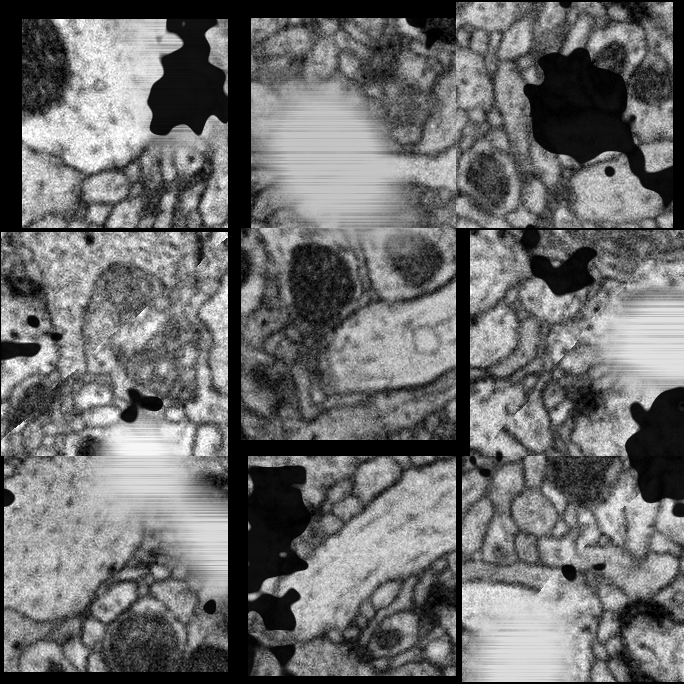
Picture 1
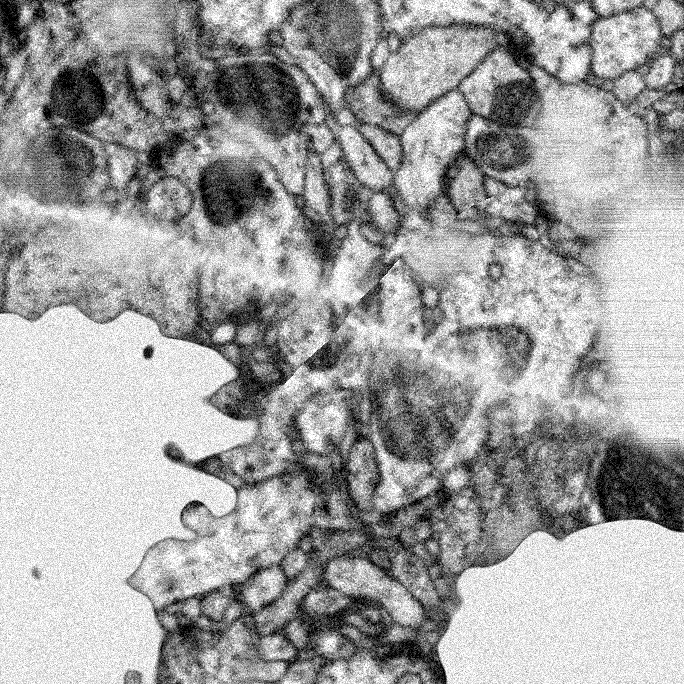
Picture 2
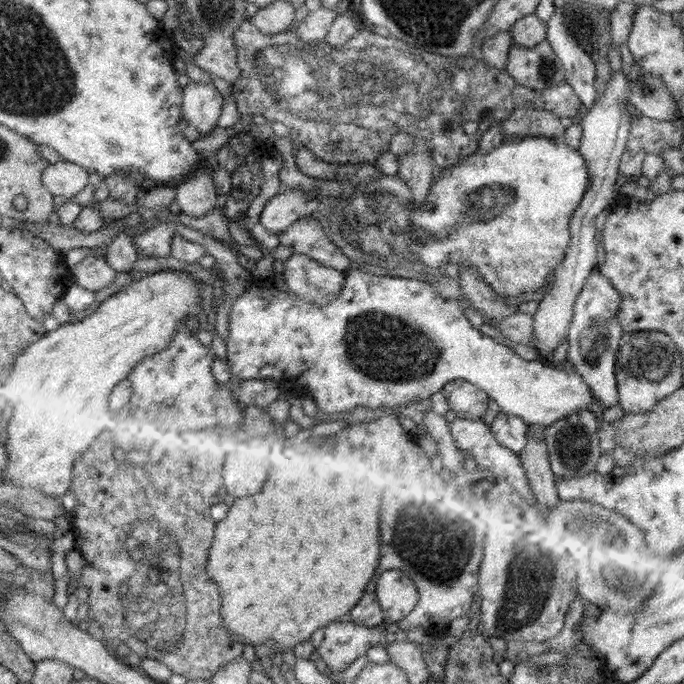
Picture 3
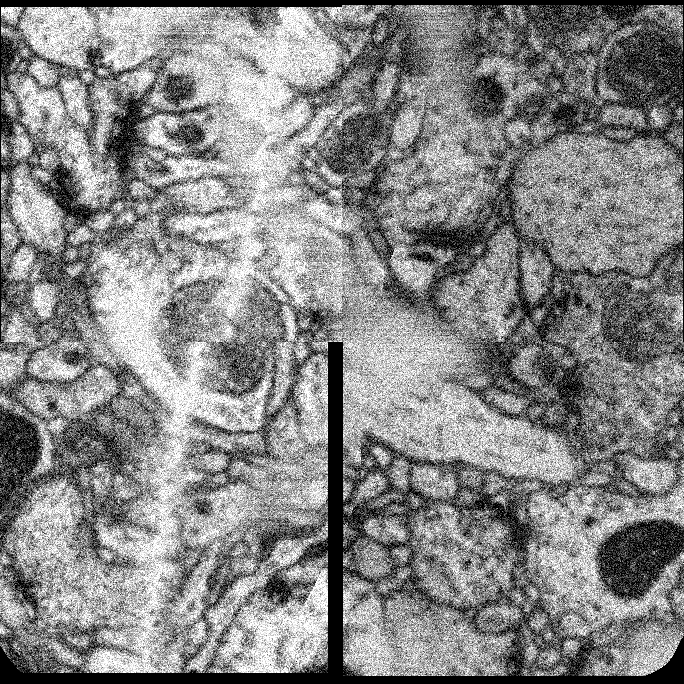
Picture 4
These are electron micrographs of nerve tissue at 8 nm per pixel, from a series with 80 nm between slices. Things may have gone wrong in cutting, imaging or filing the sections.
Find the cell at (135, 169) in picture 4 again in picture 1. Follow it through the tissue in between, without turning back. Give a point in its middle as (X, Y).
(576, 37)

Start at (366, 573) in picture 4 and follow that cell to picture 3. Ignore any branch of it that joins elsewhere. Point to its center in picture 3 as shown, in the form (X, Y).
(64, 179)

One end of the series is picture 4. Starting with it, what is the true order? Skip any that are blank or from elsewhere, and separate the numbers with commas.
4, 1, 2, 3

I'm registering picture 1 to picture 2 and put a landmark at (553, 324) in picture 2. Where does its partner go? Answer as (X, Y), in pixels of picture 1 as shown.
(542, 601)

